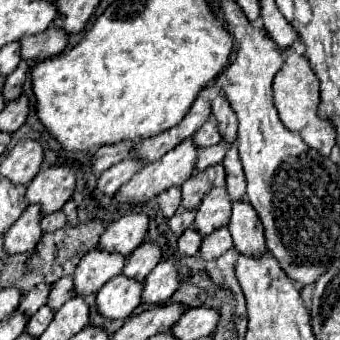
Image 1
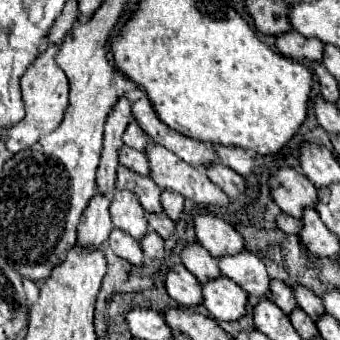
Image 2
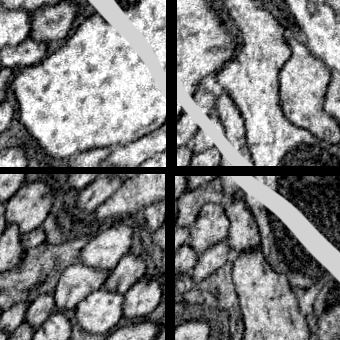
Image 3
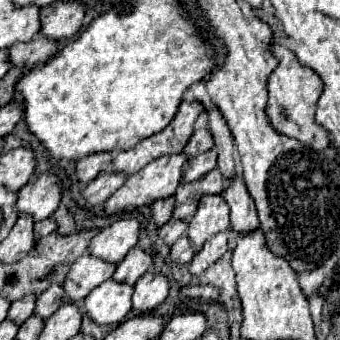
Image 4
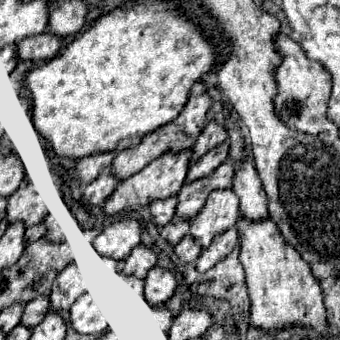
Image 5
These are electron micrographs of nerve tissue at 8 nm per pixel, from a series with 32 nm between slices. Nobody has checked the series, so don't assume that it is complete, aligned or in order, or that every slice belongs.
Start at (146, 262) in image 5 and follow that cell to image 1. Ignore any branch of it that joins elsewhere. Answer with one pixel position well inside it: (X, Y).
(146, 258)

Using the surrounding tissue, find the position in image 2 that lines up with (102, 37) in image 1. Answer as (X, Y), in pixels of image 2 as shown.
(237, 37)

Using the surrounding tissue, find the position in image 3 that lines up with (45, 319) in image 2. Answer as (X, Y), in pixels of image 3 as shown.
(292, 332)

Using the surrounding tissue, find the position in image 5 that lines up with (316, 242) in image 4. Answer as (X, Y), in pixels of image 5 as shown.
(328, 235)

